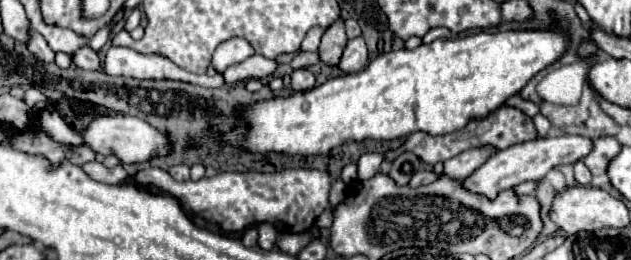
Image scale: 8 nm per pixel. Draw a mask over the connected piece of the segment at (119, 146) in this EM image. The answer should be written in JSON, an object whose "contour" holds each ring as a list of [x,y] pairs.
{"contour":[[[115,114],[115,116],[99,116],[95,118],[85,132],[81,132],[85,144],[89,148],[93,148],[95,152],[109,156],[115,154],[123,164],[135,164],[135,162],[147,162],[155,156],[169,156],[173,152],[173,142],[169,138],[167,132],[151,126],[145,120],[133,118],[133,116],[123,116],[123,114]]]}

